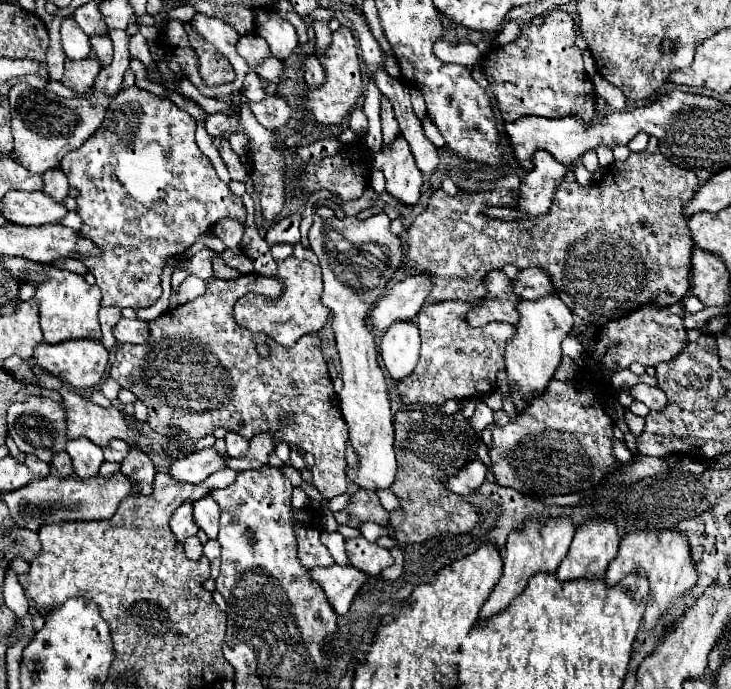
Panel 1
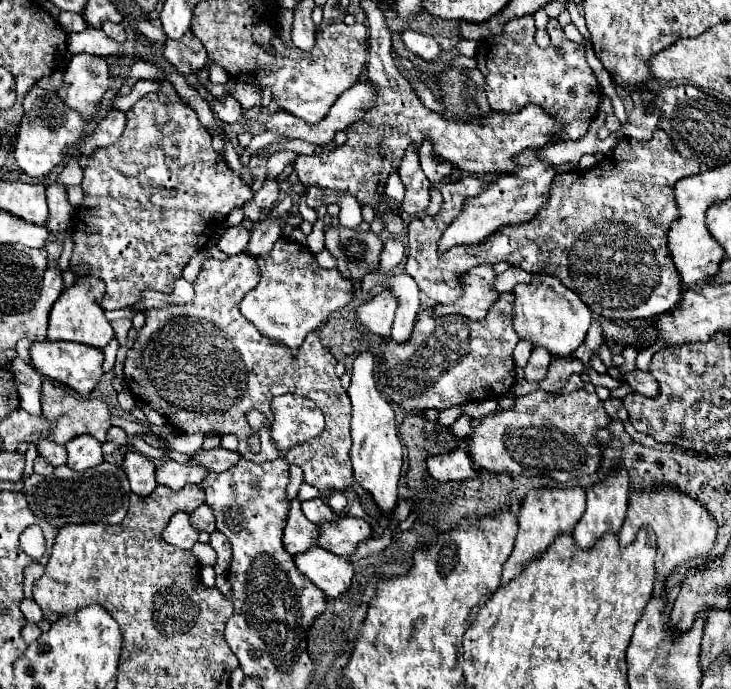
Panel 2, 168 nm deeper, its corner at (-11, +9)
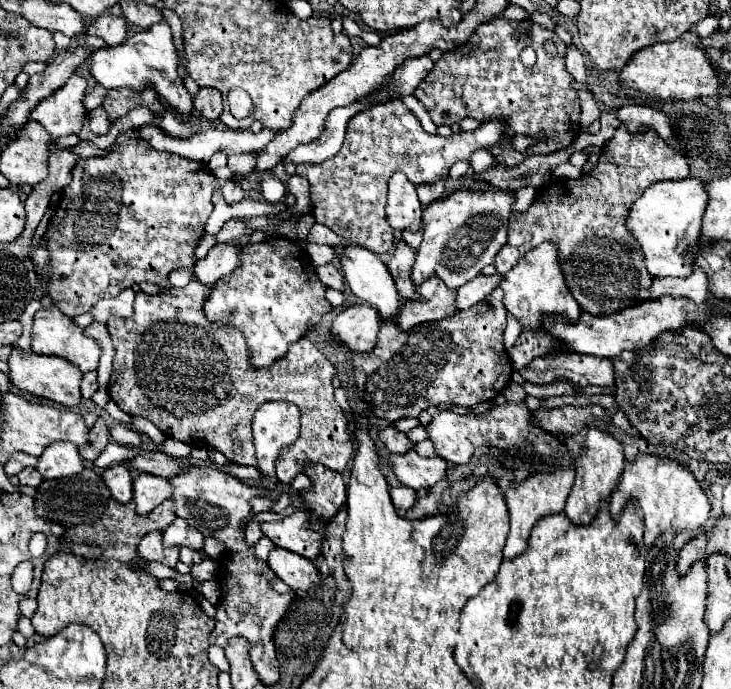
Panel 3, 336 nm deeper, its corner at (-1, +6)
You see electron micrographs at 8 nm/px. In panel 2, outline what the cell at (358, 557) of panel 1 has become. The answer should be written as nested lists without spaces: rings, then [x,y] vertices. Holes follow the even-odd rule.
[[[341,516],[339,524],[321,524],[323,532],[323,546],[325,550],[331,550],[337,556],[351,556],[355,554],[357,546],[361,542],[367,542],[373,538],[373,528],[361,520],[351,516]]]

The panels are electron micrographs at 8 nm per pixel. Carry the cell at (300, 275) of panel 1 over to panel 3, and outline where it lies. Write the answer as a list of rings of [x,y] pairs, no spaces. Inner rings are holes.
[[[267,237],[255,245],[241,247],[241,265],[227,277],[221,277],[203,303],[207,321],[233,325],[245,335],[249,363],[269,367],[281,359],[291,343],[307,335],[307,323],[313,315],[325,315],[333,307],[325,299],[325,285],[317,279],[315,267],[305,249],[283,237]]]

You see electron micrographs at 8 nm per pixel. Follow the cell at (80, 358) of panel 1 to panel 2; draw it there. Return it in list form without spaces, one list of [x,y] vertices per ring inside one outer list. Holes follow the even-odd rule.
[[[45,340],[45,342],[33,342],[31,346],[31,360],[35,370],[41,370],[43,376],[53,378],[55,382],[67,384],[73,390],[77,390],[81,396],[87,396],[97,382],[103,376],[103,350],[101,348],[91,348],[87,344],[75,344],[75,342],[65,342],[65,340]]]

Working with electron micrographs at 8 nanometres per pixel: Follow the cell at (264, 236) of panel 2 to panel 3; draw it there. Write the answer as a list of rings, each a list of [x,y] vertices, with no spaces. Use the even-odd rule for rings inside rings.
[[[217,243],[205,259],[197,261],[193,267],[193,279],[197,279],[203,285],[213,285],[219,277],[233,273],[233,269],[237,267],[237,251],[241,251],[241,247],[237,245],[227,245],[227,243]]]

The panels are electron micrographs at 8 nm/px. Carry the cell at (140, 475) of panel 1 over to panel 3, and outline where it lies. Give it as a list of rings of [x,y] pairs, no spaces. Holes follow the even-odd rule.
[[[111,465],[105,469],[105,473],[101,475],[105,485],[109,487],[111,495],[115,501],[119,503],[129,503],[133,497],[133,479],[131,473],[125,465]]]

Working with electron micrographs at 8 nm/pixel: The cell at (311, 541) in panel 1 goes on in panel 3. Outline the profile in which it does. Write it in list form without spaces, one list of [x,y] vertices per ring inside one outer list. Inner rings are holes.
[[[261,537],[259,543],[255,545],[255,559],[261,559],[261,561],[267,561],[267,555],[269,551],[273,549],[273,543],[269,543],[269,539]]]

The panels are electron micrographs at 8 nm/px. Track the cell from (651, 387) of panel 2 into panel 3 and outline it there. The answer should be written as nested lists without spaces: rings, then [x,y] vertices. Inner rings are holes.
[[[559,353],[547,357],[535,357],[527,367],[521,369],[521,377],[527,383],[547,385],[555,379],[567,379],[575,385],[615,385],[613,365],[609,359],[577,355],[577,353]]]

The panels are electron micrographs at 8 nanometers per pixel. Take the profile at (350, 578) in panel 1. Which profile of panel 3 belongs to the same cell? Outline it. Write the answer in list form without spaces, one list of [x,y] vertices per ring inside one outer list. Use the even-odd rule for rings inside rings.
[[[275,547],[267,559],[273,573],[287,583],[293,591],[315,591],[319,585],[319,573],[311,561],[305,557],[293,555],[281,547]]]

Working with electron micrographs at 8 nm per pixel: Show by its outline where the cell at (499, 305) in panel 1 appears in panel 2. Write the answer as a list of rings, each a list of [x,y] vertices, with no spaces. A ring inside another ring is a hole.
[[[481,264],[477,268],[471,268],[471,272],[467,272],[467,276],[463,276],[463,284],[465,284],[463,300],[457,300],[451,306],[435,304],[435,312],[439,312],[439,316],[461,314],[471,320],[483,320],[487,316],[489,308],[501,296],[493,288],[495,276],[497,274],[495,274],[493,264]]]

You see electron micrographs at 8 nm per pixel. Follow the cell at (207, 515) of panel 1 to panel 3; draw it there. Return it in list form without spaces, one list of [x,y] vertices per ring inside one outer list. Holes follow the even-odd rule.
[[[175,519],[163,531],[163,545],[165,547],[177,545],[177,547],[191,547],[191,549],[199,551],[199,549],[203,549],[203,541],[205,541],[205,537],[197,529],[189,527],[183,519]]]

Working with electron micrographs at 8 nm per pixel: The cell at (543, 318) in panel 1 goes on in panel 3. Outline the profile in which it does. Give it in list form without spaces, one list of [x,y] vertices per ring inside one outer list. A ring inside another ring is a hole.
[[[541,243],[533,247],[529,253],[525,253],[517,267],[513,267],[509,273],[503,275],[501,289],[505,291],[505,307],[509,313],[517,317],[517,321],[533,331],[541,331],[541,315],[565,315],[569,321],[577,321],[581,315],[579,303],[573,299],[563,269],[559,265],[559,249],[555,243]]]

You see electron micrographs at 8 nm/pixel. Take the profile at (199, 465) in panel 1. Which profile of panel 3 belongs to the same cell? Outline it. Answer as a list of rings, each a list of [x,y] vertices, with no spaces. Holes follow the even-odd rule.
[[[137,475],[133,481],[133,503],[139,515],[149,513],[171,495],[169,481],[155,475]]]

